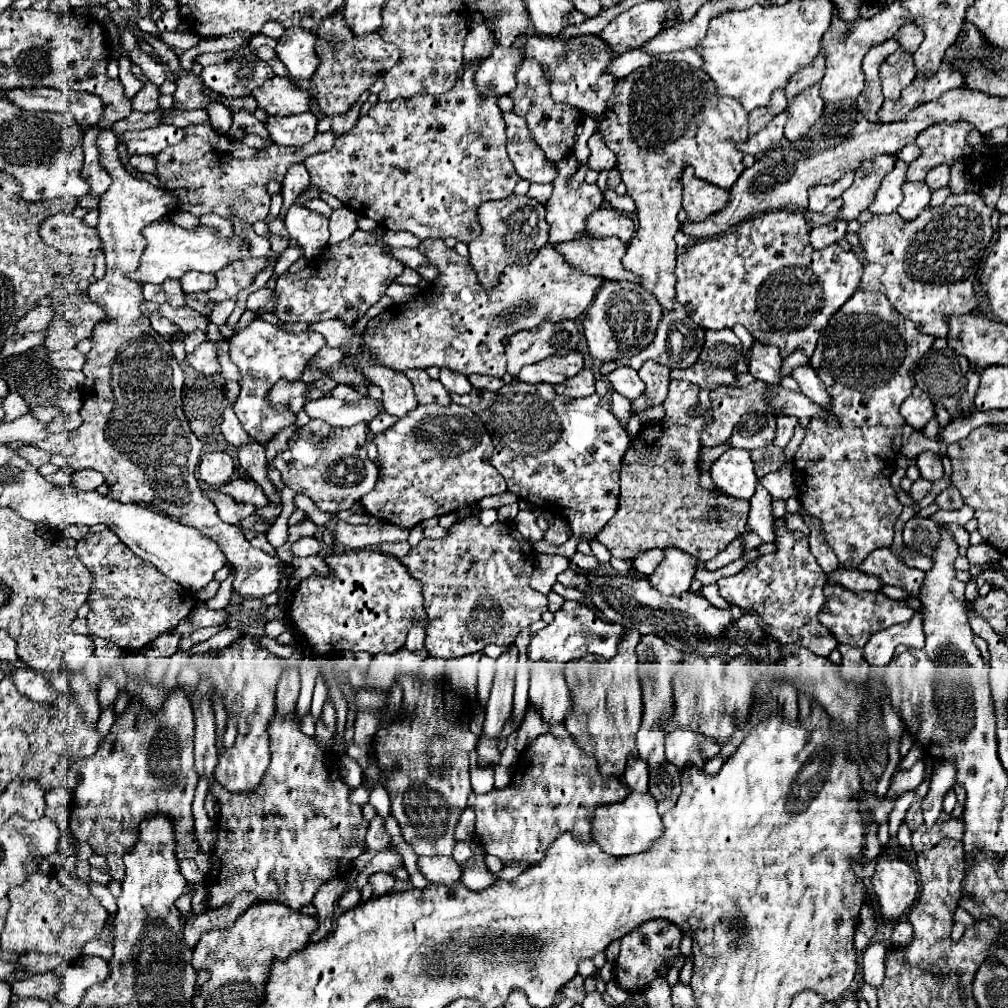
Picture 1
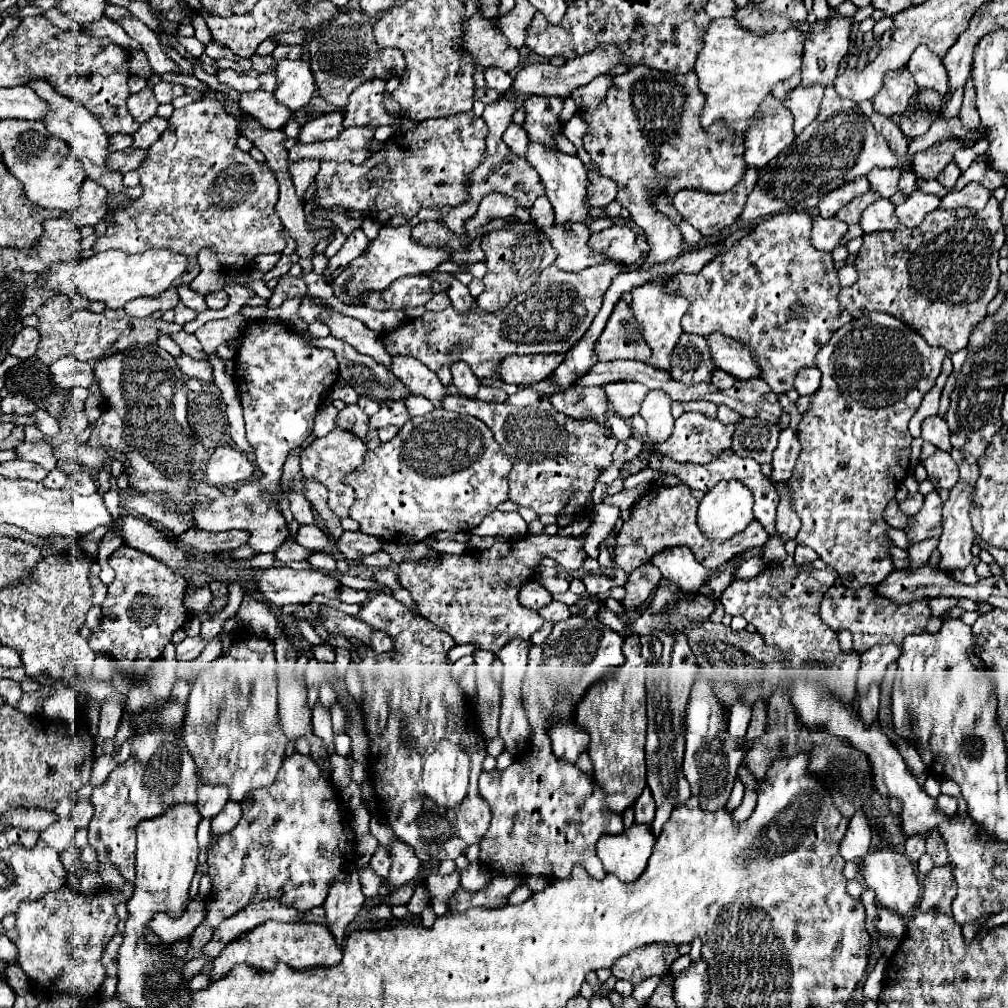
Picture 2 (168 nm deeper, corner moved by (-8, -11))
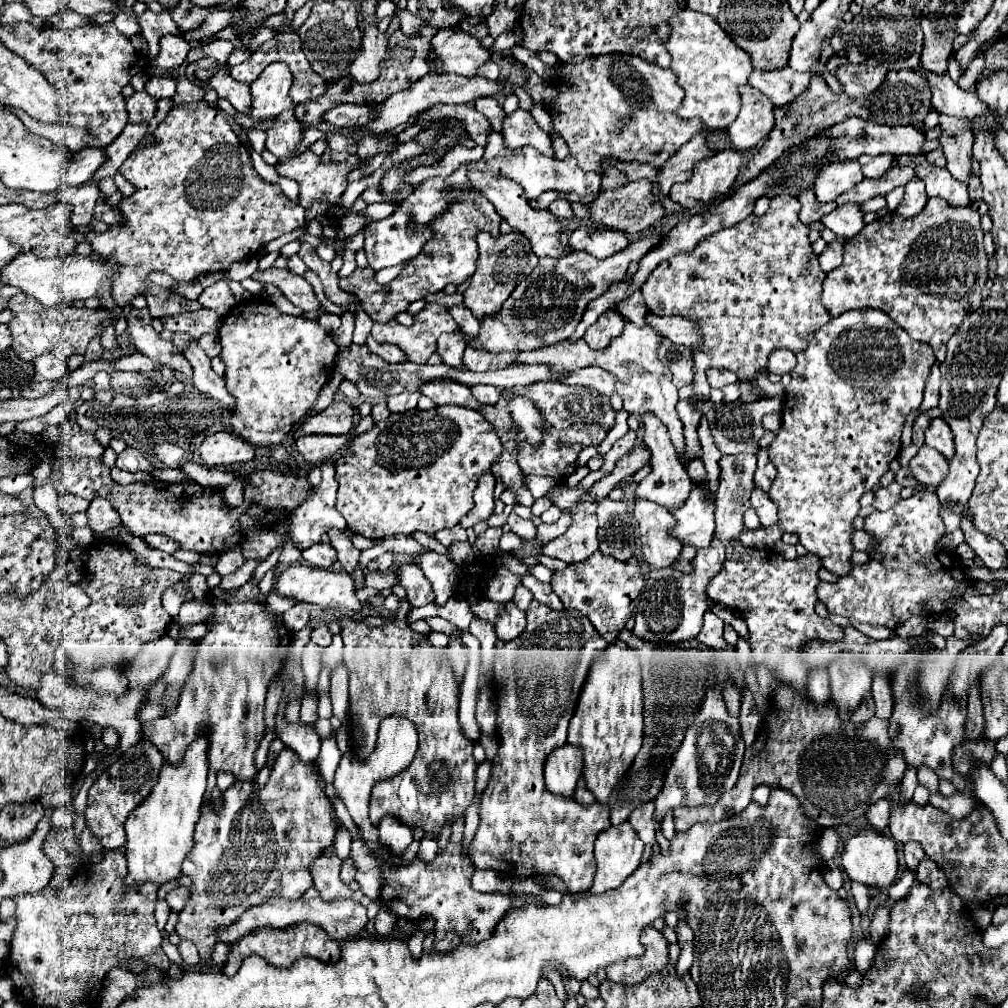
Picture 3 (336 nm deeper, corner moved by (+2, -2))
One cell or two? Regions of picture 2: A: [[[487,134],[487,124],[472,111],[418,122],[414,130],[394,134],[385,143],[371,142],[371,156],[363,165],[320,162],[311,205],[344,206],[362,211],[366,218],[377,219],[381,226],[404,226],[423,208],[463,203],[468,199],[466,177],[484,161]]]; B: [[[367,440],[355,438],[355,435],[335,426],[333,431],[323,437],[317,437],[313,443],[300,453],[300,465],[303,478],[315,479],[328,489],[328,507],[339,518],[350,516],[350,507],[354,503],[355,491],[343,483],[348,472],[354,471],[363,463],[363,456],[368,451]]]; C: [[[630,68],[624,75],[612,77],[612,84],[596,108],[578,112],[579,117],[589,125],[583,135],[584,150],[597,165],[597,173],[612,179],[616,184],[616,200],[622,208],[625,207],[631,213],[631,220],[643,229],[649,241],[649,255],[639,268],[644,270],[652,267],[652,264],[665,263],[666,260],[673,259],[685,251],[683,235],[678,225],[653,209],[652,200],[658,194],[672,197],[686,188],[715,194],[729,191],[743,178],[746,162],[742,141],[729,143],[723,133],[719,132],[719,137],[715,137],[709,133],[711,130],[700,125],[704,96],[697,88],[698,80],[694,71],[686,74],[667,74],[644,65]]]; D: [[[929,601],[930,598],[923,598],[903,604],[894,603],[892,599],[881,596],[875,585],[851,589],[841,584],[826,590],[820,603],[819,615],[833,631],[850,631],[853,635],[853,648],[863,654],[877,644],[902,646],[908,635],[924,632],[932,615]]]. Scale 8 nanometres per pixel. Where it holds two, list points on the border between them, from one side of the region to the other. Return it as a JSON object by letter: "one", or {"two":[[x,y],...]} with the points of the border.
{"A":"one","B":"one","C":"one","D":"one"}

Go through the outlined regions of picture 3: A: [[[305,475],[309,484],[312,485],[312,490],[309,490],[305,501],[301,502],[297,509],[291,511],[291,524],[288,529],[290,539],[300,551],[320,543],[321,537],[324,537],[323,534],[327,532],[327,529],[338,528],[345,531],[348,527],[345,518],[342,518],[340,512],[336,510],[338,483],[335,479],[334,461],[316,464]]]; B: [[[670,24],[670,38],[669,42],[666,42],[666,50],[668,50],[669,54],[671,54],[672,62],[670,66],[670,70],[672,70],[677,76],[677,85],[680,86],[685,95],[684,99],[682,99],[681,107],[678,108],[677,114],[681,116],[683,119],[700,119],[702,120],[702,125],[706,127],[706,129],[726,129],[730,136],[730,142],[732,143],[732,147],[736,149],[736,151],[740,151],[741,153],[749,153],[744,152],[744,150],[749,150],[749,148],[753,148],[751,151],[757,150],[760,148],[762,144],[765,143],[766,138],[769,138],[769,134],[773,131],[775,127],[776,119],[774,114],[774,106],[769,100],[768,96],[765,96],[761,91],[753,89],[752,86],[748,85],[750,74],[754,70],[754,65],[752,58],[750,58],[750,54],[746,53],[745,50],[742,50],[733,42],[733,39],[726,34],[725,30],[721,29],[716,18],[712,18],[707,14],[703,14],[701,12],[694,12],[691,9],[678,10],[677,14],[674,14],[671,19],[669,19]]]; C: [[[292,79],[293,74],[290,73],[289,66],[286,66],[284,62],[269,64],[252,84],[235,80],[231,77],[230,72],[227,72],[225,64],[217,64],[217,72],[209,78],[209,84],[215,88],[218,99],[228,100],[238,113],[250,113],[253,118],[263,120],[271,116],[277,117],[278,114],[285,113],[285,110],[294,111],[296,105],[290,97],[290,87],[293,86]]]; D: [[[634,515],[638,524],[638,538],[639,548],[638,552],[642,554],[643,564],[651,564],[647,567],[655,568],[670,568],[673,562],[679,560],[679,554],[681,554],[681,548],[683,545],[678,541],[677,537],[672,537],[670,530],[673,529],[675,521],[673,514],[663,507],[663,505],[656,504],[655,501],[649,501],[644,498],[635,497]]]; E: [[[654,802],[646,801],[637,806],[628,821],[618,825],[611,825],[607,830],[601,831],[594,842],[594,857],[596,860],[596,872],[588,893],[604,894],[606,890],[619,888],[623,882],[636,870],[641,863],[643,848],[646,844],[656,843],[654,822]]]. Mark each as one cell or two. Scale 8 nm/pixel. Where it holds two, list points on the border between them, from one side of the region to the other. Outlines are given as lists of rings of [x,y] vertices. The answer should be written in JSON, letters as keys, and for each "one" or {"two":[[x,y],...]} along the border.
{"A":"one","B":{"two":[[747,85],[742,84],[738,88],[740,108],[738,114],[726,129]]},"C":{"two":[[250,84],[249,92],[252,100],[250,112]]},"D":"one","E":{"two":[[628,821],[636,833],[644,844]]}}

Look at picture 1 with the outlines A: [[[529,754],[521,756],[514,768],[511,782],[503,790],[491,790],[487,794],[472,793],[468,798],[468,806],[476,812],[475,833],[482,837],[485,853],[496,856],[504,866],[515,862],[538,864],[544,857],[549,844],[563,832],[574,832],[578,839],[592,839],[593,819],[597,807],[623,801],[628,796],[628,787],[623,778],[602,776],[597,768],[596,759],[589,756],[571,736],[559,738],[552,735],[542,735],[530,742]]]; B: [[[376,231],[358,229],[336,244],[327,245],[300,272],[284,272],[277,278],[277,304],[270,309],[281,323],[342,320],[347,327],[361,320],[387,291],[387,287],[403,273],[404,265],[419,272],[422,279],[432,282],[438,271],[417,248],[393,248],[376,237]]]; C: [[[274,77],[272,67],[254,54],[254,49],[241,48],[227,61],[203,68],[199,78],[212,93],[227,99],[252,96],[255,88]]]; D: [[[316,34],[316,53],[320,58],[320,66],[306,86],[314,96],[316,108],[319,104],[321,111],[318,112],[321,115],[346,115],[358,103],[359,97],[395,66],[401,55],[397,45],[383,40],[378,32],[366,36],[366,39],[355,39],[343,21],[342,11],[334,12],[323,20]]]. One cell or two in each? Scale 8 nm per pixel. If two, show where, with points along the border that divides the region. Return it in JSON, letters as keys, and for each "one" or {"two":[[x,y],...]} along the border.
{"A":"one","B":{"two":[[386,245],[383,250],[390,257],[398,259],[403,265]]},"C":"one","D":"one"}

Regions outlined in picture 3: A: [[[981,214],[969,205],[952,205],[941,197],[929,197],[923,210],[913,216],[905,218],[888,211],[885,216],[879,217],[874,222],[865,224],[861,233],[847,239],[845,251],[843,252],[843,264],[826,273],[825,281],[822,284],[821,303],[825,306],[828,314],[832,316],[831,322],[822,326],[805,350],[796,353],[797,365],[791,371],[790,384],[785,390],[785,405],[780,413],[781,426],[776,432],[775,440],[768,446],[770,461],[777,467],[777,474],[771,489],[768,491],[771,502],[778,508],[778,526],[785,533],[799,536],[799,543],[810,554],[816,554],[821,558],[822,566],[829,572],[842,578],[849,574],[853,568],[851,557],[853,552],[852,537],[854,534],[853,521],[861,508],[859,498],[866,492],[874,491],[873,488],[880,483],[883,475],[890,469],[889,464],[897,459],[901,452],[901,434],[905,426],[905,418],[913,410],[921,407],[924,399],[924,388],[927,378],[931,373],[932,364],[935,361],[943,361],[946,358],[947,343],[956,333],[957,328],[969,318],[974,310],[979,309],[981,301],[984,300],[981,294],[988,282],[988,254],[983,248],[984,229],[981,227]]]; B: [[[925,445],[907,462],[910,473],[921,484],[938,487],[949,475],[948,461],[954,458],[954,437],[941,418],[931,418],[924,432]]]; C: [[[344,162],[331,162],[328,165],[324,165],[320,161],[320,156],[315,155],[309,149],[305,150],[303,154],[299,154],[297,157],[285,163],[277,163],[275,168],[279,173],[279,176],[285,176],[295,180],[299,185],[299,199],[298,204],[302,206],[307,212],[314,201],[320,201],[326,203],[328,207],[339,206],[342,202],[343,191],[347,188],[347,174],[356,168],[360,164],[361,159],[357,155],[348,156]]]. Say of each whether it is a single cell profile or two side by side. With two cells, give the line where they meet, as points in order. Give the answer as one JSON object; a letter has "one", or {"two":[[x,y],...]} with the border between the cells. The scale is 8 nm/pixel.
{"A":{"two":[[832,318],[853,308],[882,309],[912,339],[926,343],[932,349],[936,360]]},"B":{"two":[[925,445],[933,447],[948,460]]},"C":"one"}

